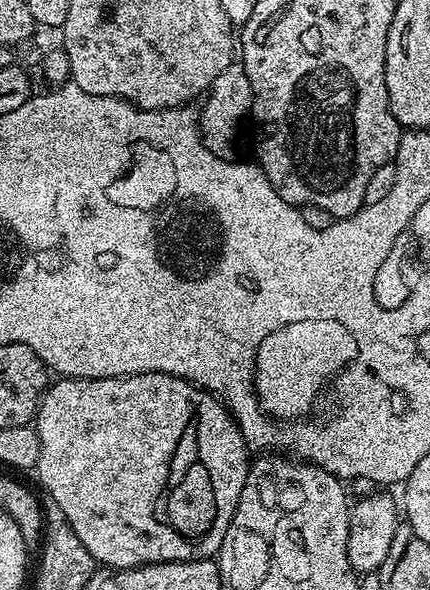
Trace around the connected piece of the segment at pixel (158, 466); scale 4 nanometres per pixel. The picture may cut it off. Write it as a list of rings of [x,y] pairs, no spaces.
[[[166,373],[123,375],[121,379],[60,377],[45,390],[44,396],[40,399],[34,426],[40,442],[34,475],[40,478],[41,485],[48,490],[47,498],[58,501],[58,509],[62,509],[62,513],[66,513],[66,521],[70,521],[70,529],[78,533],[78,541],[86,545],[86,549],[97,564],[108,569],[123,569],[147,567],[150,563],[188,563],[191,559],[213,558],[219,552],[222,541],[226,537],[226,529],[236,512],[242,485],[246,485],[250,466],[250,448],[245,443],[235,419],[232,418],[231,411],[211,391],[203,391],[195,383],[187,383],[185,379]]]

